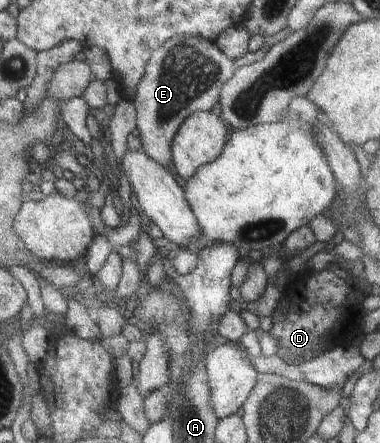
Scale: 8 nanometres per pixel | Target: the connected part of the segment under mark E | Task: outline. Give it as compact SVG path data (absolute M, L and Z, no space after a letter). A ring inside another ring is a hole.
M177 36L153 51L147 74L134 98L141 150L169 170L169 164L174 164L173 140L185 120L197 112L211 111L225 84L241 68L237 59L229 58L215 42L199 36Z

